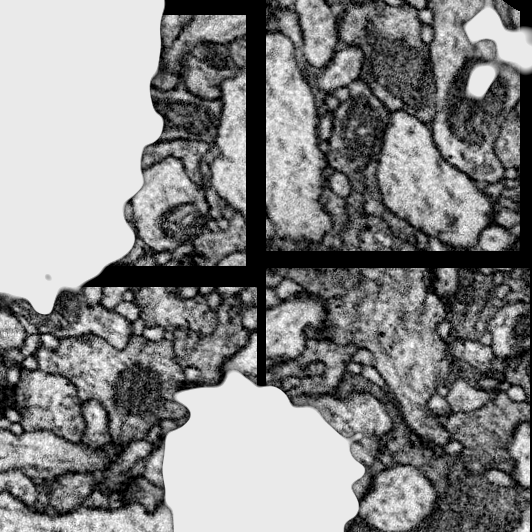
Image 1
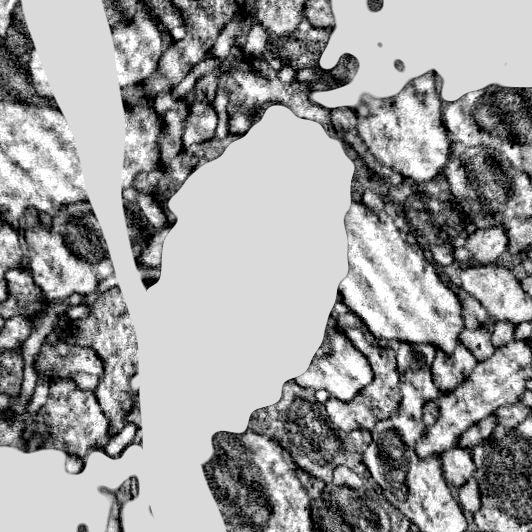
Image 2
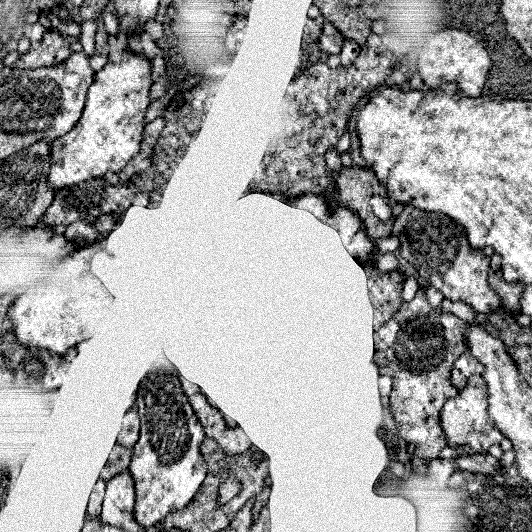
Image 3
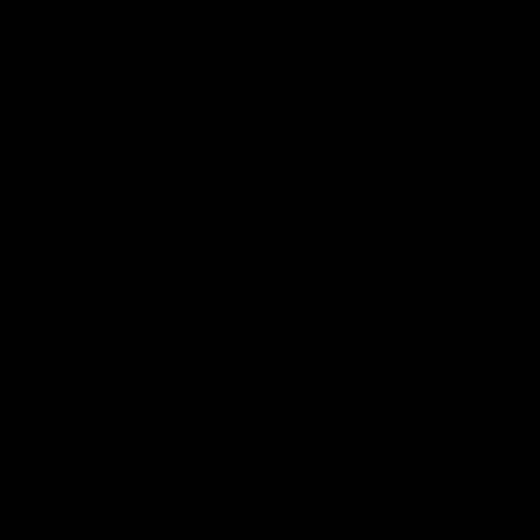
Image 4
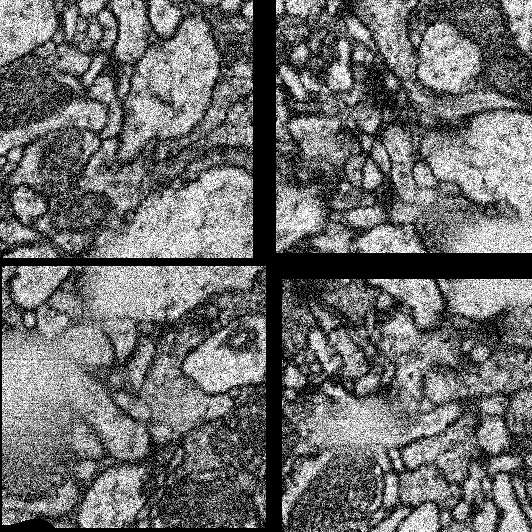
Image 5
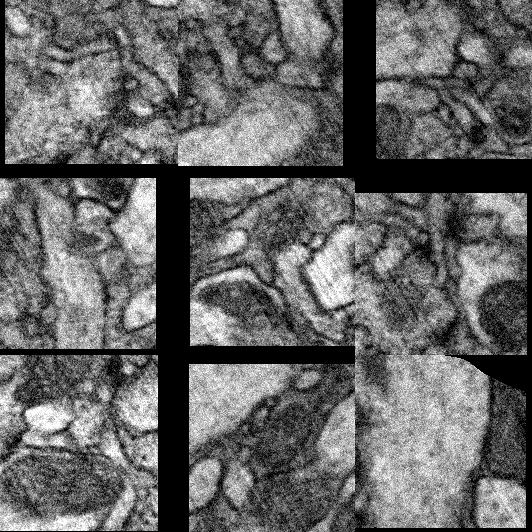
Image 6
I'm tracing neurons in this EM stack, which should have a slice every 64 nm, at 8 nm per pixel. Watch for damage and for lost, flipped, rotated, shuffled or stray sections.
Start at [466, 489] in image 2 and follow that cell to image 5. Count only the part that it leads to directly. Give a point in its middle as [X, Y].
[85, 470]

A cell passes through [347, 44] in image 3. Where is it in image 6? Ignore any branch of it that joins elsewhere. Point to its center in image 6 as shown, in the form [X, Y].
[129, 66]

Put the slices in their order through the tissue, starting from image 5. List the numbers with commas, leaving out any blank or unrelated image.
5, 2, 6, 1, 3

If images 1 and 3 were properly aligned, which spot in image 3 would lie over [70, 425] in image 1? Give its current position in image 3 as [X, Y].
[478, 395]

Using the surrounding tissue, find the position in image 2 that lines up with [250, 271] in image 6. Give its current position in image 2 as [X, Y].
[367, 454]

